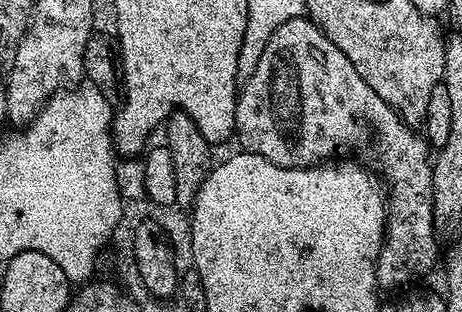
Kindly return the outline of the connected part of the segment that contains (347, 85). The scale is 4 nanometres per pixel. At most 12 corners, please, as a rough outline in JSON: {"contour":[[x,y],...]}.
{"contour":[[282,22],[236,97],[239,147],[386,189],[381,289],[436,264],[433,161],[315,22]]}

